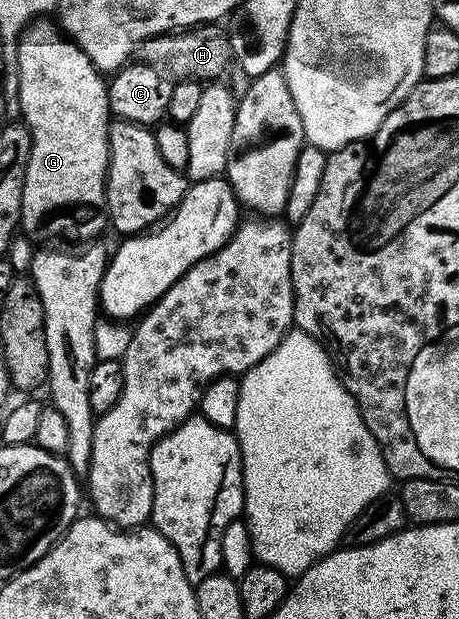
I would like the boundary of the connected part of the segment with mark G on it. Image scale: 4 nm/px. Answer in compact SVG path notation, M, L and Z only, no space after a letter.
M36 18L26 25L18 42L18 68L21 115L33 143L25 167L19 228L25 236L36 238L51 235L54 224L69 236L76 208L82 212L83 223L93 224L97 220L93 208L100 209L105 202L109 85L91 58L49 18Z

